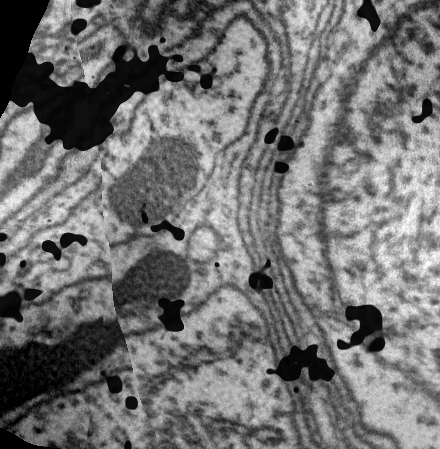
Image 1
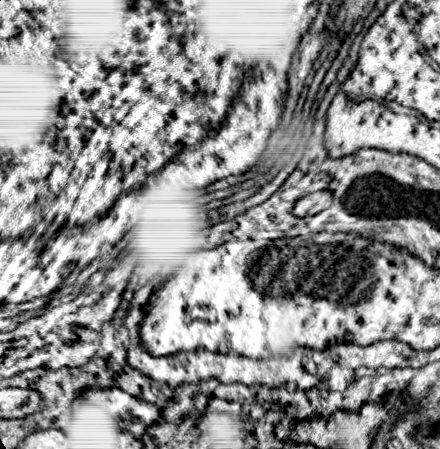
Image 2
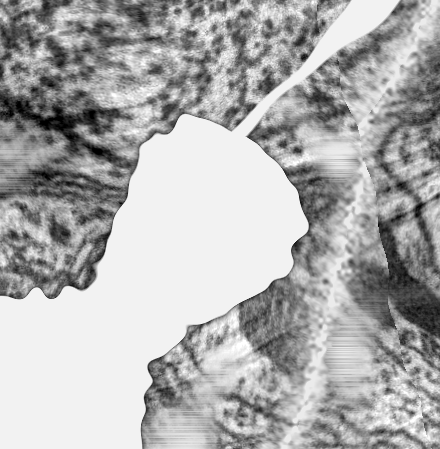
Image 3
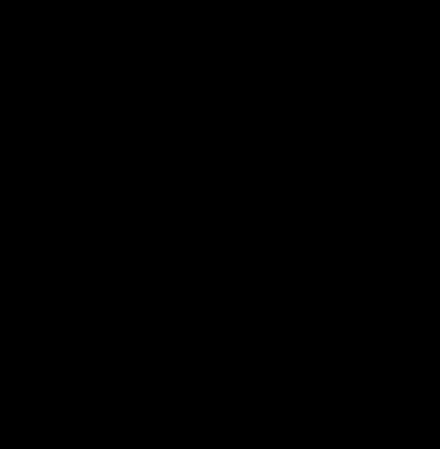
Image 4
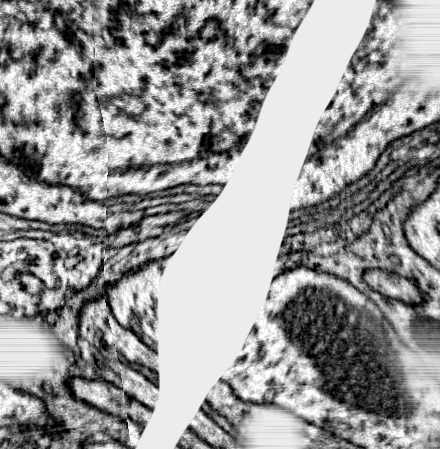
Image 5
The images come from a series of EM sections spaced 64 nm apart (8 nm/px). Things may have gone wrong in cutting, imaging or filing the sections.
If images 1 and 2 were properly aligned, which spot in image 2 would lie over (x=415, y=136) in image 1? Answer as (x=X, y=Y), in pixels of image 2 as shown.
(x=93, y=139)

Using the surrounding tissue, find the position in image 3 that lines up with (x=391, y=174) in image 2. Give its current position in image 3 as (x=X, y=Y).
(x=396, y=240)

